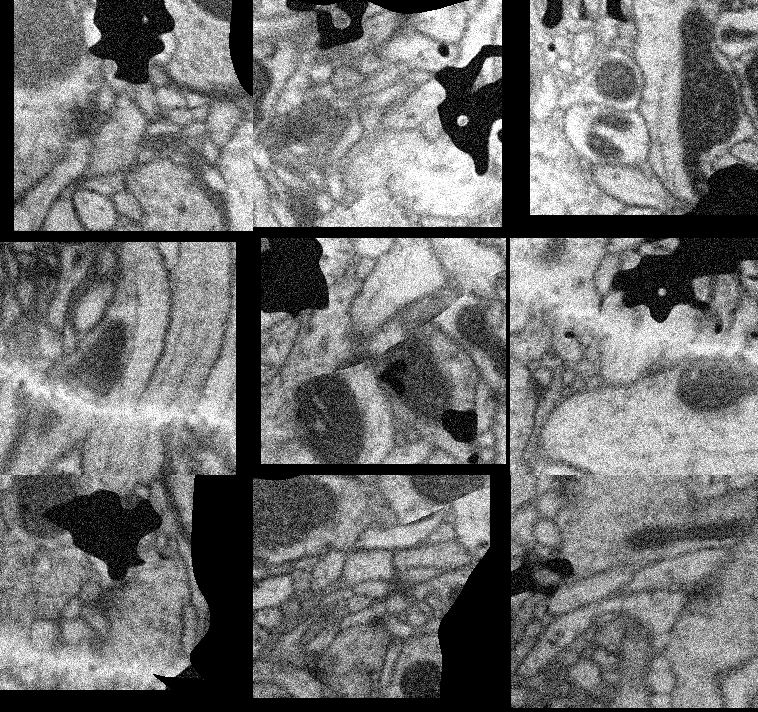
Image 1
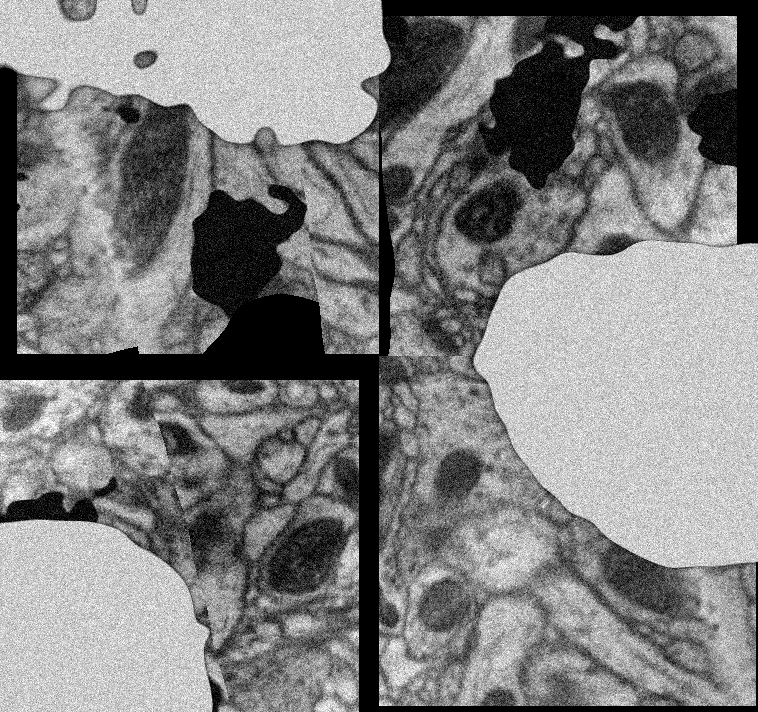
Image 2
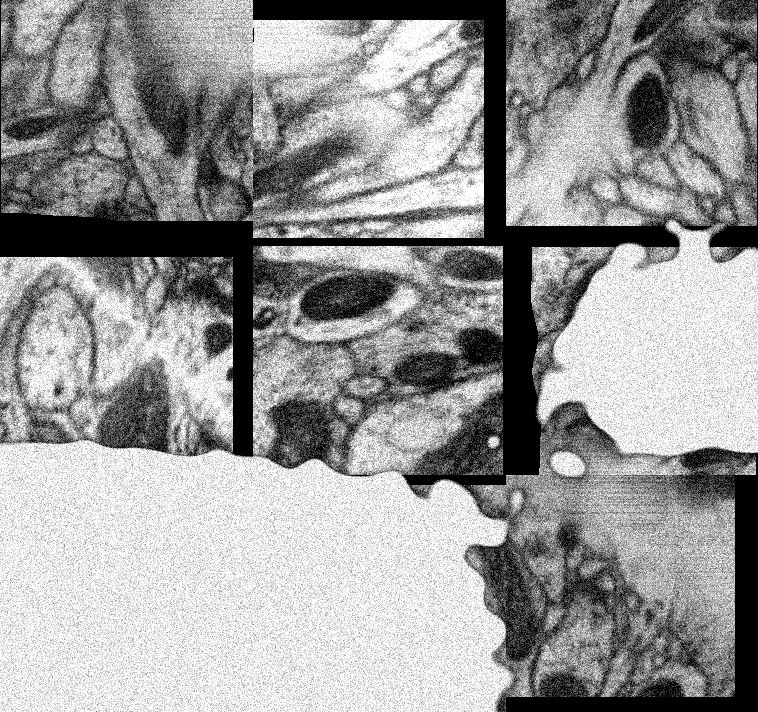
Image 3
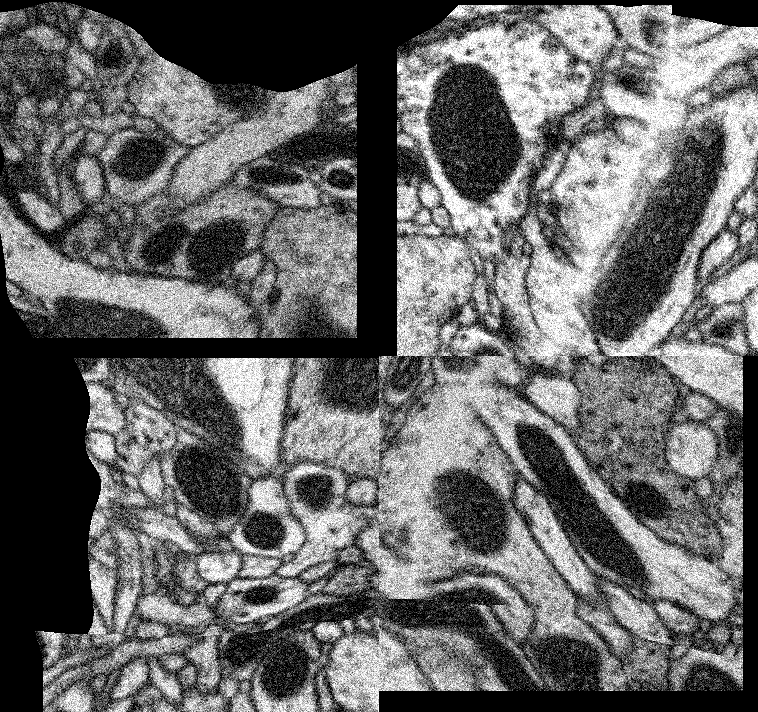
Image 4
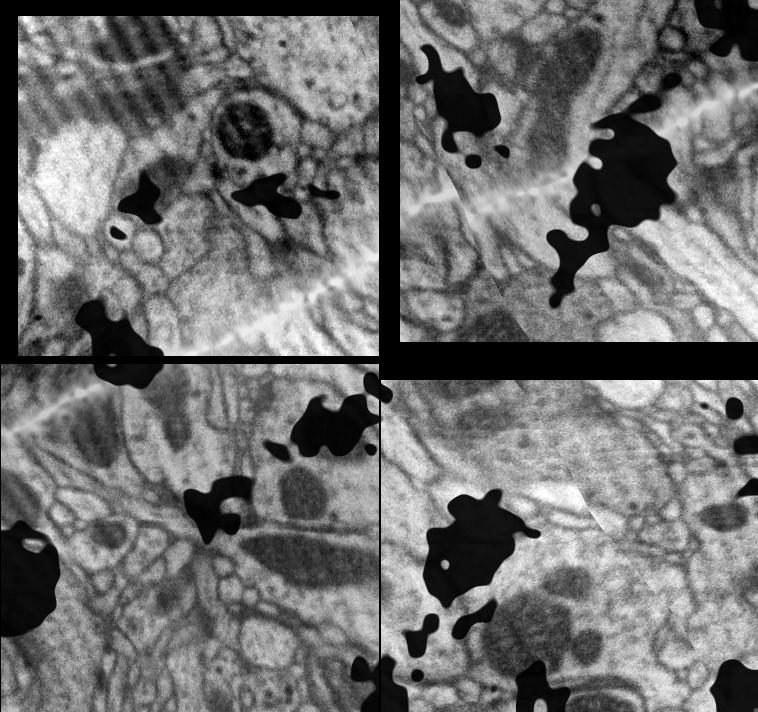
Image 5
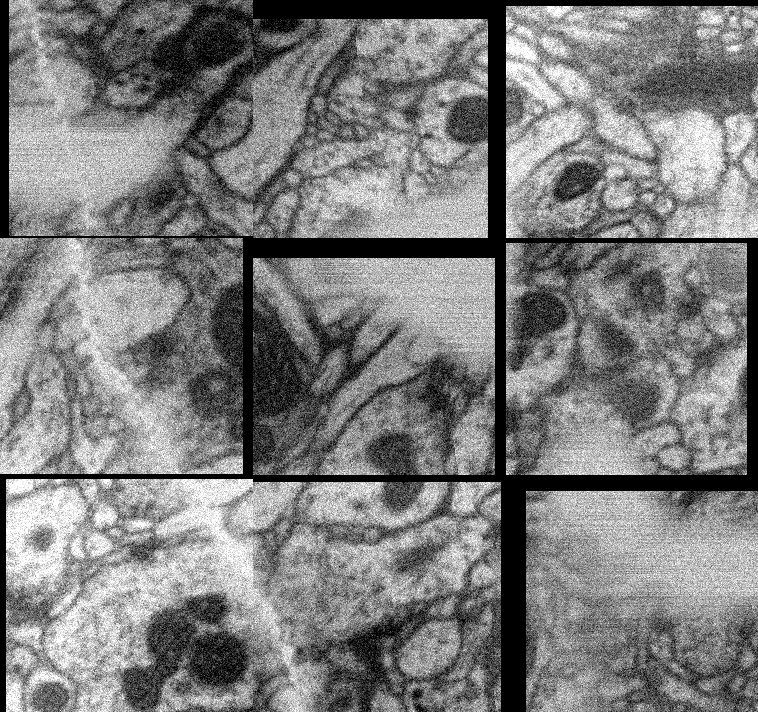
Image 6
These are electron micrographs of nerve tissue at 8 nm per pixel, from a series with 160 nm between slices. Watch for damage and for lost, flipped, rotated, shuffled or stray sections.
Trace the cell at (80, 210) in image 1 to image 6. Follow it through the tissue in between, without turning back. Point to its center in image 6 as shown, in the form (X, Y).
(122, 307)

